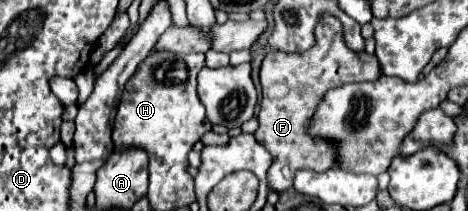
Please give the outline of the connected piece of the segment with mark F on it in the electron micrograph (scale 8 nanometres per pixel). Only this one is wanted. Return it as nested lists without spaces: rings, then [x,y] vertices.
[[[323,16],[319,30],[317,30],[317,44],[315,48],[311,48],[311,52],[303,52],[303,56],[291,56],[285,52],[269,52],[261,64],[261,88],[263,88],[263,100],[261,100],[261,110],[259,110],[259,128],[253,134],[255,140],[259,140],[259,144],[263,144],[269,154],[273,156],[273,162],[269,166],[269,188],[277,194],[289,190],[293,186],[293,178],[297,170],[329,170],[335,166],[335,146],[327,140],[315,140],[311,136],[305,134],[305,122],[313,116],[319,100],[323,100],[323,94],[329,88],[335,86],[343,86],[347,82],[365,82],[365,80],[375,80],[381,74],[379,62],[375,60],[375,56],[369,56],[367,52],[363,54],[355,54],[351,52],[345,42],[343,42],[343,34],[341,34],[341,24],[339,20],[335,20],[333,16]]]

